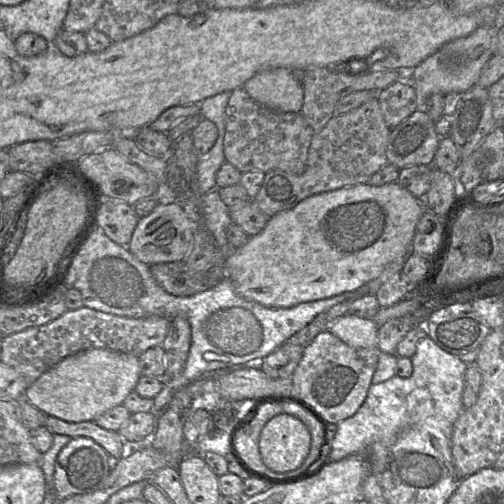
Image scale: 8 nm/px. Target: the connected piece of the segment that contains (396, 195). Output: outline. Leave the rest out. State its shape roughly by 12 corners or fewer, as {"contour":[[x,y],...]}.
{"contour":[[397,182],[317,194],[230,249],[270,308],[356,291],[411,252]]}

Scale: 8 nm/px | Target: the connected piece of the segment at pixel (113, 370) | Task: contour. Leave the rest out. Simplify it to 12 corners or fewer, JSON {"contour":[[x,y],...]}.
{"contour":[[136,355],[68,356],[24,396],[79,423],[122,405],[141,376]]}

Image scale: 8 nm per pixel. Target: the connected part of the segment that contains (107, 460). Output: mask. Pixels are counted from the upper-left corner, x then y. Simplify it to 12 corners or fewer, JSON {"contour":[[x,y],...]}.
{"contour":[[71,438],[53,476],[58,500],[102,487],[114,461],[94,440]]}

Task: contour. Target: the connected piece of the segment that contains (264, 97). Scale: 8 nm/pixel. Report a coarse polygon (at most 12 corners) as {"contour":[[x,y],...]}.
{"contour":[[288,68],[260,71],[243,88],[276,112],[300,113],[302,83]]}

